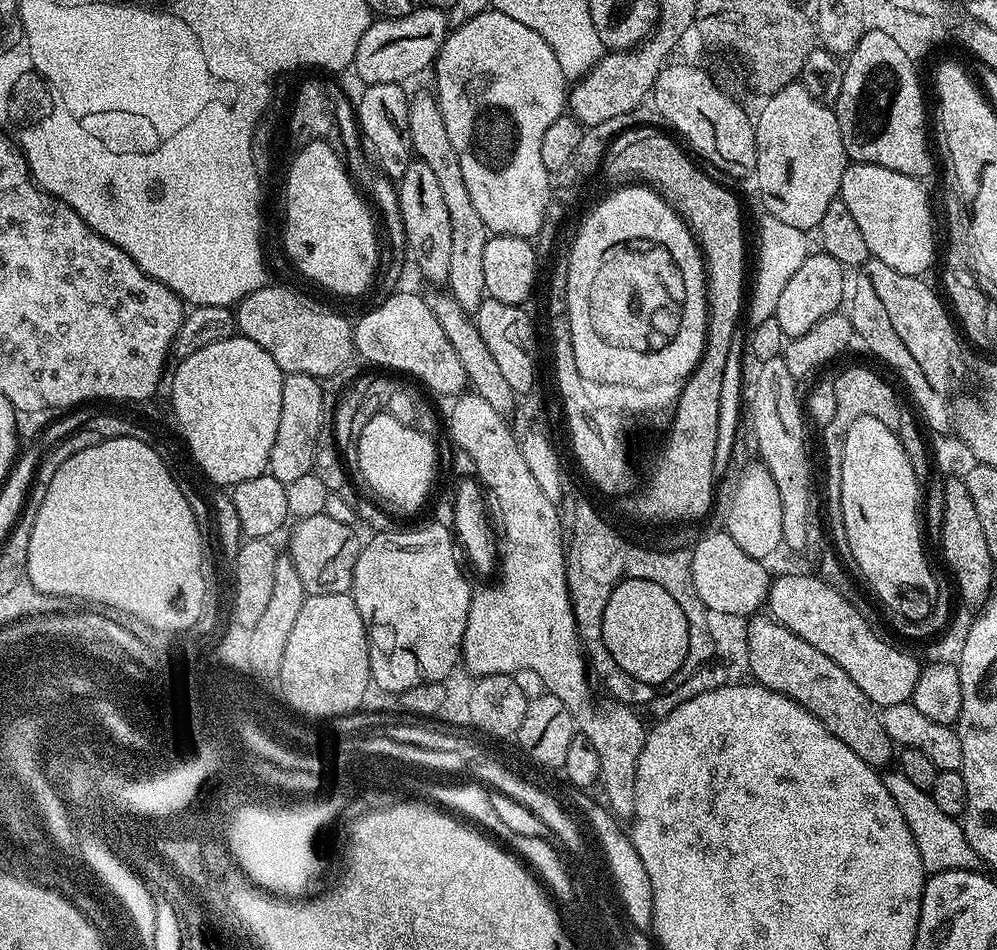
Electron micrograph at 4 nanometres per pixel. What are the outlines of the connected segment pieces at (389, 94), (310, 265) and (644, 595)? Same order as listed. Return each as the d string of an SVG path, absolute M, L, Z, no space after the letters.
M400 84L370 85L363 89L360 104L355 105L356 119L359 121L359 135L374 161L375 167L393 182L400 181L408 167L414 162L414 153L408 127L409 93L404 93Z
M309 140L301 148L304 149L288 168L288 181L284 184L284 252L306 279L321 284L326 291L340 296L360 296L373 287L376 279L378 224L373 209L362 192L360 197L360 188L349 175L341 153L329 141Z
M624 580L602 614L602 638L614 662L626 674L653 686L662 686L683 664L687 654L687 622L681 607L658 582Z

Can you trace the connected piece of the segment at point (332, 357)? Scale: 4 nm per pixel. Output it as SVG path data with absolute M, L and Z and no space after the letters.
M271 284L254 290L245 300L235 305L239 335L262 346L262 350L266 350L266 354L270 354L270 358L274 358L274 362L278 362L278 366L286 374L293 372L323 378L347 369L348 359L353 359L354 356L354 328L350 320L348 324L346 317L339 316L338 313L331 312L328 308L323 308L318 301L311 300L310 297L303 296L302 293L295 292L292 288Z

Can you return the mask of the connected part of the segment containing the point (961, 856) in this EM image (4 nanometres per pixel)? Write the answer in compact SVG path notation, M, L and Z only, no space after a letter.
M888 770L883 773L886 790L890 790L890 798L898 810L902 810L902 818L906 818L906 826L910 826L910 834L914 834L914 842L918 846L918 854L922 858L925 873L945 872L959 868L975 869L981 863L980 855L966 842L964 825L957 817L942 814L938 806L934 806L932 797L926 790L918 790L898 770Z

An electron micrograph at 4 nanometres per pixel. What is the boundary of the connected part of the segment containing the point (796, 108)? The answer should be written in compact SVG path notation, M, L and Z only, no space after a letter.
M793 82L782 90L771 93L768 100L754 116L757 144L757 164L754 173L756 188L760 191L763 211L805 234L819 229L830 202L838 199L842 186L842 174L849 166L848 155L842 142L842 130L838 126L835 111L829 105L816 100L804 85Z

